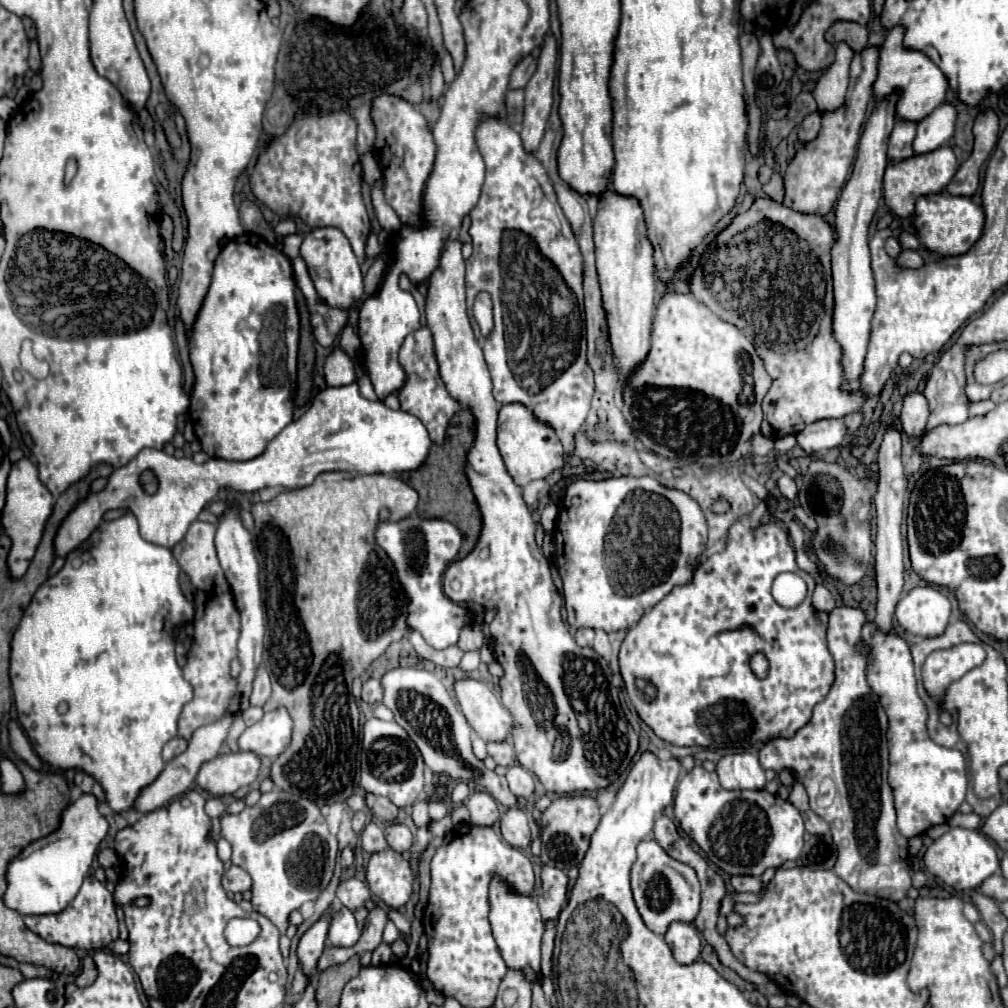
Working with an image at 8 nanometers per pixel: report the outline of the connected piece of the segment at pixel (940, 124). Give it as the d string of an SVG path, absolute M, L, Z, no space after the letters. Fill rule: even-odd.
M952 103L938 105L930 115L918 121L918 133L914 139L914 153L928 153L948 143L956 127L956 107Z

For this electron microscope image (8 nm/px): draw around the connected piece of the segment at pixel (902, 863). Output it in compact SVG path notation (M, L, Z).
M834 607L828 613L826 625L826 643L828 653L834 659L834 683L824 701L814 707L812 719L796 731L792 739L770 739L764 743L762 751L758 753L762 769L774 769L780 773L788 769L794 777L806 787L810 797L810 807L822 819L830 823L830 831L834 843L838 847L838 861L836 861L836 875L844 879L854 891L874 893L892 901L902 901L912 887L910 879L910 865L908 865L908 839L904 839L896 829L896 811L892 801L892 789L886 781L888 775L888 747L886 747L886 731L888 731L888 717L884 707L880 705L878 697L870 689L866 681L866 659L856 651L856 643L860 643L862 625L866 617L860 609L850 607Z

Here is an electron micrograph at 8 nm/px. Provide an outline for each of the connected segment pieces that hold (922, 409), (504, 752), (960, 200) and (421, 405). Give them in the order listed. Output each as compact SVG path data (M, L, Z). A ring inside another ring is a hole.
M912 391L904 397L904 407L900 413L900 423L902 423L902 431L906 435L910 435L912 439L920 437L920 431L926 429L926 421L930 415L930 407L928 401L924 399L922 393Z
M512 741L488 743L488 755L496 761L496 765L510 767L514 763L514 747L512 747Z
M932 193L920 197L914 209L912 221L920 243L940 255L962 255L966 253L982 235L984 227L984 211L968 197L954 197L948 193Z
M428 329L414 331L404 339L402 351L400 351L400 365L406 371L406 383L398 391L402 409L408 411L410 415L416 415L424 423L432 443L444 443L446 427L448 427L450 419L454 417L454 413L460 409L460 403L448 395L448 391L446 391L446 387L438 375L434 343L432 343L432 335Z

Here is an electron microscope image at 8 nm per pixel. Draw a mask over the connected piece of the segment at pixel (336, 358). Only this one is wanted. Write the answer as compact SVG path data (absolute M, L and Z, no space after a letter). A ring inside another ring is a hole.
M336 349L326 359L324 379L326 379L326 385L348 385L348 383L352 383L356 379L356 371L354 371L352 359L344 351Z

